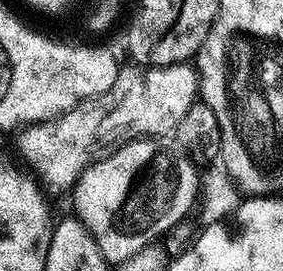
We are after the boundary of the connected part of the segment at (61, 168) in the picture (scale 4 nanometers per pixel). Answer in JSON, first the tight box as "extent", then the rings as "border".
{"extent":[19,63,197,192],"border":[[[190,63],[170,64],[167,68],[153,68],[150,66],[120,67],[117,78],[105,94],[94,100],[83,100],[73,106],[57,120],[46,120],[43,124],[28,124],[19,136],[19,152],[23,160],[32,168],[30,171],[44,185],[48,184],[55,192],[74,189],[83,170],[90,164],[96,164],[101,158],[120,148],[122,144],[130,144],[133,140],[144,138],[163,138],[163,135],[174,133],[177,122],[197,102],[197,72]]]}

